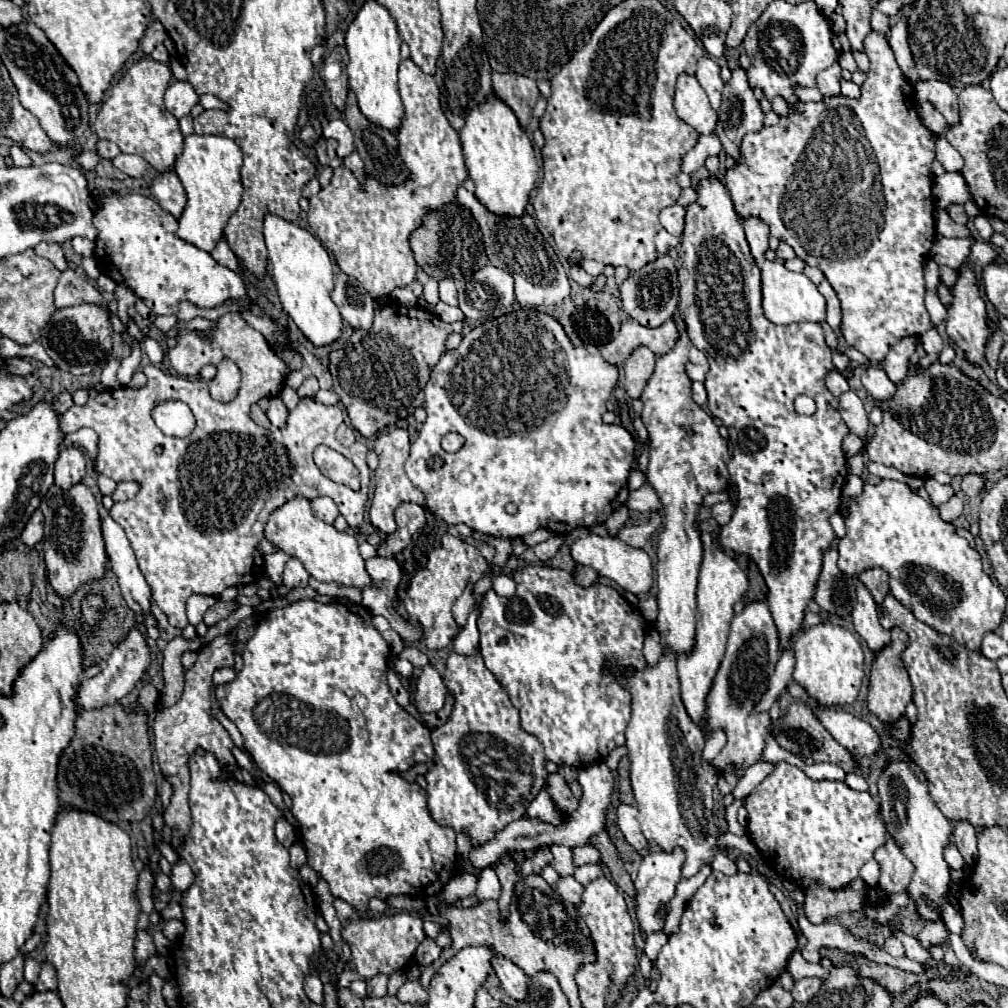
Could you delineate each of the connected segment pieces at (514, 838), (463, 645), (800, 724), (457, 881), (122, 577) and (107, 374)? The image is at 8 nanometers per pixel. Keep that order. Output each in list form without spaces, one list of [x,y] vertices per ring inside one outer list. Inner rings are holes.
[[[594,762],[594,764],[580,770],[578,782],[580,782],[580,786],[584,790],[584,796],[580,800],[578,810],[574,810],[572,814],[566,814],[560,824],[548,824],[548,822],[526,818],[526,816],[520,818],[520,820],[510,822],[504,830],[500,830],[496,834],[494,840],[490,840],[484,846],[472,848],[472,852],[470,852],[472,868],[474,870],[488,868],[504,852],[532,852],[534,849],[552,844],[564,844],[564,846],[570,846],[570,848],[590,844],[592,836],[596,836],[600,830],[604,830],[604,812],[606,812],[606,808],[610,804],[610,796],[614,792],[614,776],[610,774],[610,770],[608,770],[608,766],[604,762]]]
[[[474,604],[466,626],[462,628],[458,638],[454,640],[454,650],[458,654],[476,654],[478,652],[478,640],[480,640],[480,632],[478,632],[478,626],[476,626],[478,614],[480,614],[480,604]]]
[[[790,704],[788,712],[784,716],[780,716],[774,724],[768,726],[768,732],[776,738],[778,746],[782,746],[784,750],[792,752],[792,754],[802,754],[804,758],[812,758],[814,762],[834,762],[838,766],[842,766],[846,772],[856,768],[856,762],[852,760],[852,754],[842,748],[830,734],[828,730],[816,720],[816,716],[812,714],[812,710],[806,704]]]
[[[462,872],[460,876],[454,876],[454,878],[446,884],[446,888],[442,890],[442,898],[452,904],[452,902],[458,900],[458,898],[470,896],[470,894],[476,890],[476,886],[478,886],[478,876],[476,876],[476,874]]]
[[[108,516],[102,520],[102,536],[104,536],[106,552],[108,552],[112,570],[118,576],[120,590],[122,590],[126,604],[130,606],[130,610],[136,616],[148,616],[152,612],[150,608],[154,604],[152,590],[138,568],[134,550],[128,542],[124,530]]]
[[[112,358],[112,360],[106,364],[106,368],[102,370],[100,382],[104,382],[104,384],[110,386],[110,388],[116,388],[116,386],[118,386],[118,384],[116,384],[116,370],[118,370],[118,366],[120,366],[120,360]]]

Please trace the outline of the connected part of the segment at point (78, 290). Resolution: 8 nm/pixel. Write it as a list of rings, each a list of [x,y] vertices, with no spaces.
[[[64,270],[60,280],[58,280],[58,286],[54,290],[54,304],[56,308],[68,308],[68,306],[76,306],[76,304],[96,304],[96,306],[102,306],[108,316],[110,316],[110,324],[114,328],[114,332],[122,332],[124,330],[124,324],[120,322],[118,316],[114,316],[110,310],[108,310],[108,304],[106,300],[102,298],[100,290],[86,282],[86,276],[80,274],[78,270]]]

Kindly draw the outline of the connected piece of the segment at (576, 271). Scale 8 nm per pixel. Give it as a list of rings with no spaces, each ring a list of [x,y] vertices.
[[[572,266],[570,268],[570,278],[576,282],[576,284],[580,284],[580,286],[584,286],[584,288],[590,288],[592,284],[594,284],[594,276],[590,276],[588,272],[584,272],[580,266]]]

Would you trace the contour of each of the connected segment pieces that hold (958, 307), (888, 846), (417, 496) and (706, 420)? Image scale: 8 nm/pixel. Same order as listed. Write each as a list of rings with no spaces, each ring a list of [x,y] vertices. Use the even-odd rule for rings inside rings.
[[[962,264],[958,270],[958,278],[956,284],[950,288],[950,298],[952,304],[946,308],[948,316],[946,316],[946,334],[958,344],[958,348],[964,350],[966,358],[970,362],[984,362],[984,344],[986,344],[986,336],[988,336],[988,324],[986,324],[986,304],[982,300],[982,292],[978,286],[978,278],[974,274],[974,270],[966,264]]]
[[[890,838],[882,848],[876,850],[874,858],[882,866],[882,876],[880,876],[882,888],[888,894],[904,892],[914,874],[914,864],[902,854],[902,846],[898,846],[894,838]]]
[[[392,428],[388,430],[388,434],[378,436],[374,440],[374,452],[380,458],[380,464],[374,472],[376,478],[376,490],[374,490],[374,498],[370,504],[370,522],[374,528],[378,528],[384,534],[392,534],[396,530],[396,522],[394,522],[394,510],[402,504],[402,502],[416,502],[420,506],[424,506],[424,494],[410,482],[410,478],[406,476],[404,470],[404,462],[410,454],[410,434],[404,428]]]
[[[682,318],[676,320],[680,338],[674,344],[674,348],[662,356],[656,358],[656,368],[652,378],[648,380],[644,392],[642,392],[642,420],[644,426],[650,434],[650,464],[646,472],[648,484],[656,490],[660,502],[662,502],[662,512],[664,512],[664,530],[660,532],[658,538],[658,564],[656,564],[656,582],[658,582],[658,632],[660,632],[660,642],[664,648],[684,654],[690,652],[694,646],[694,624],[696,624],[696,586],[698,586],[698,570],[702,564],[702,540],[700,540],[700,530],[698,530],[698,514],[702,508],[702,500],[706,494],[720,492],[728,486],[730,474],[726,470],[726,464],[730,462],[730,450],[728,442],[720,436],[718,426],[714,424],[712,416],[702,410],[692,400],[692,380],[686,374],[686,362],[688,362],[688,350],[690,350],[690,338],[686,332],[686,324]]]

